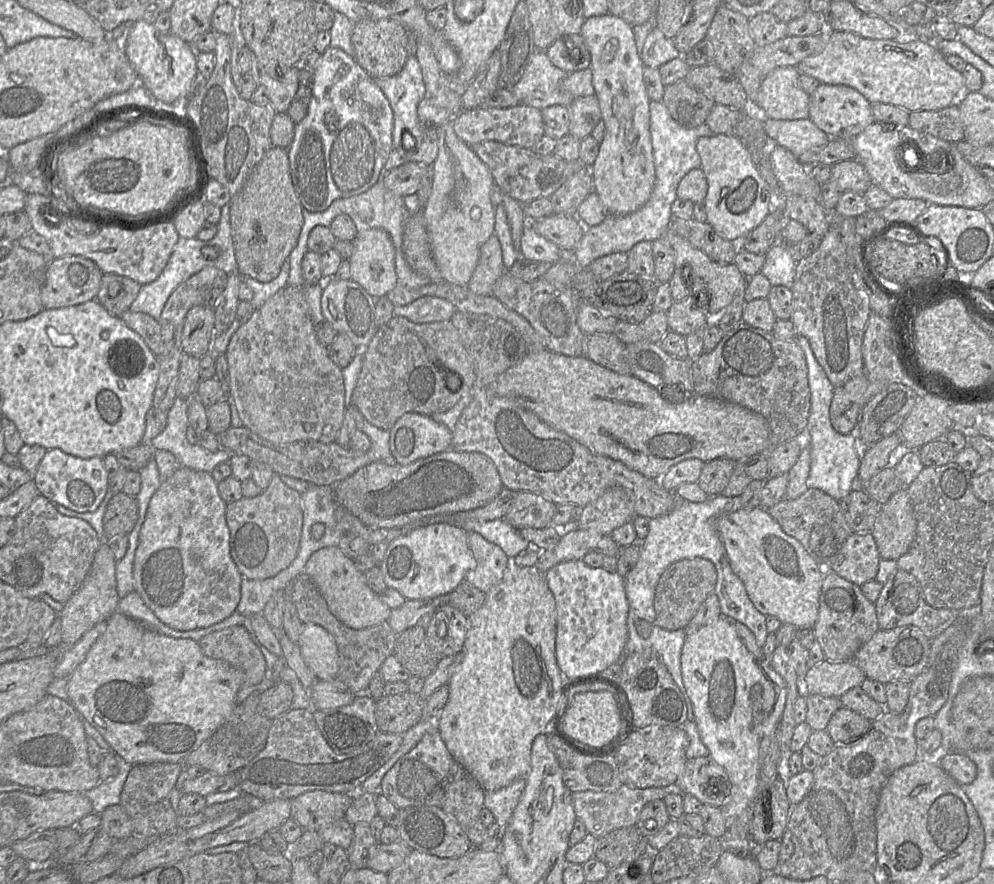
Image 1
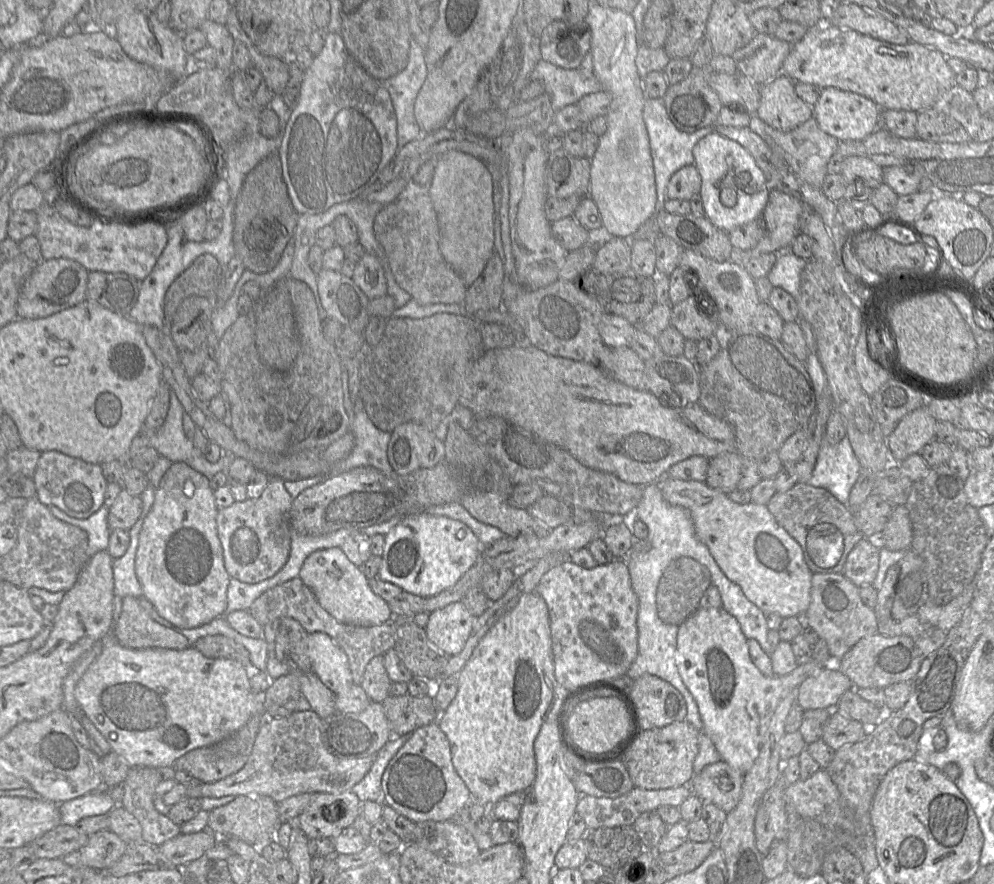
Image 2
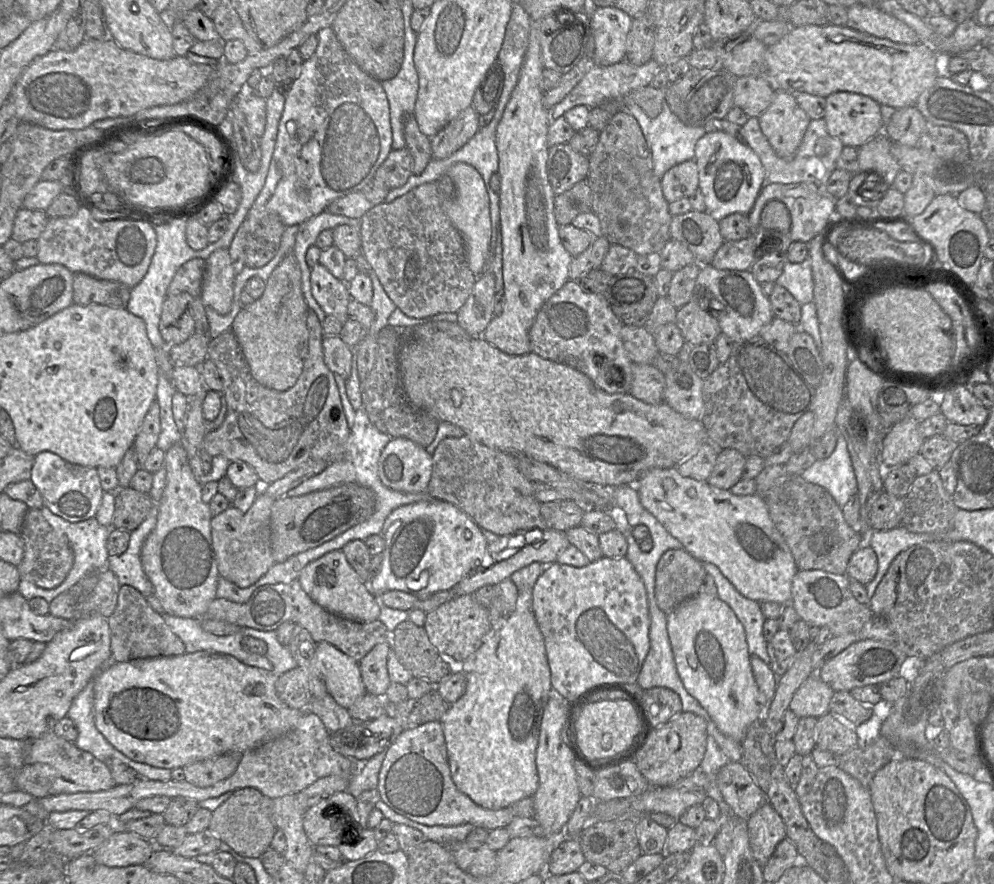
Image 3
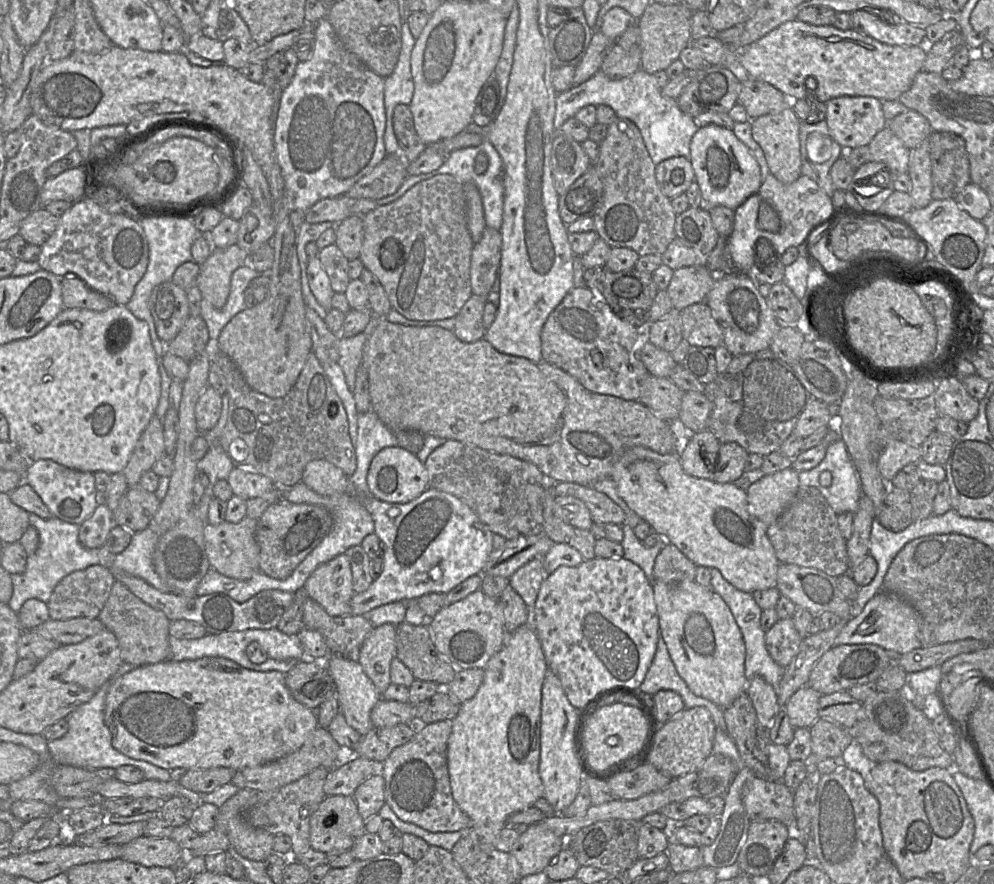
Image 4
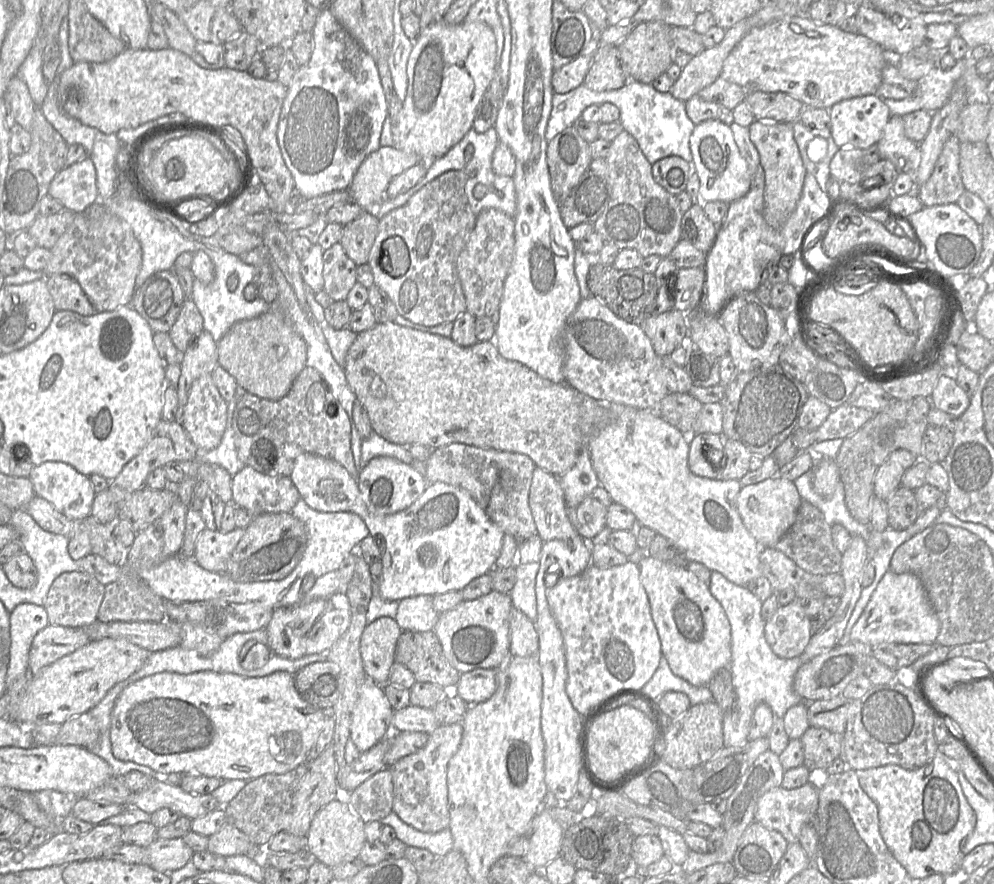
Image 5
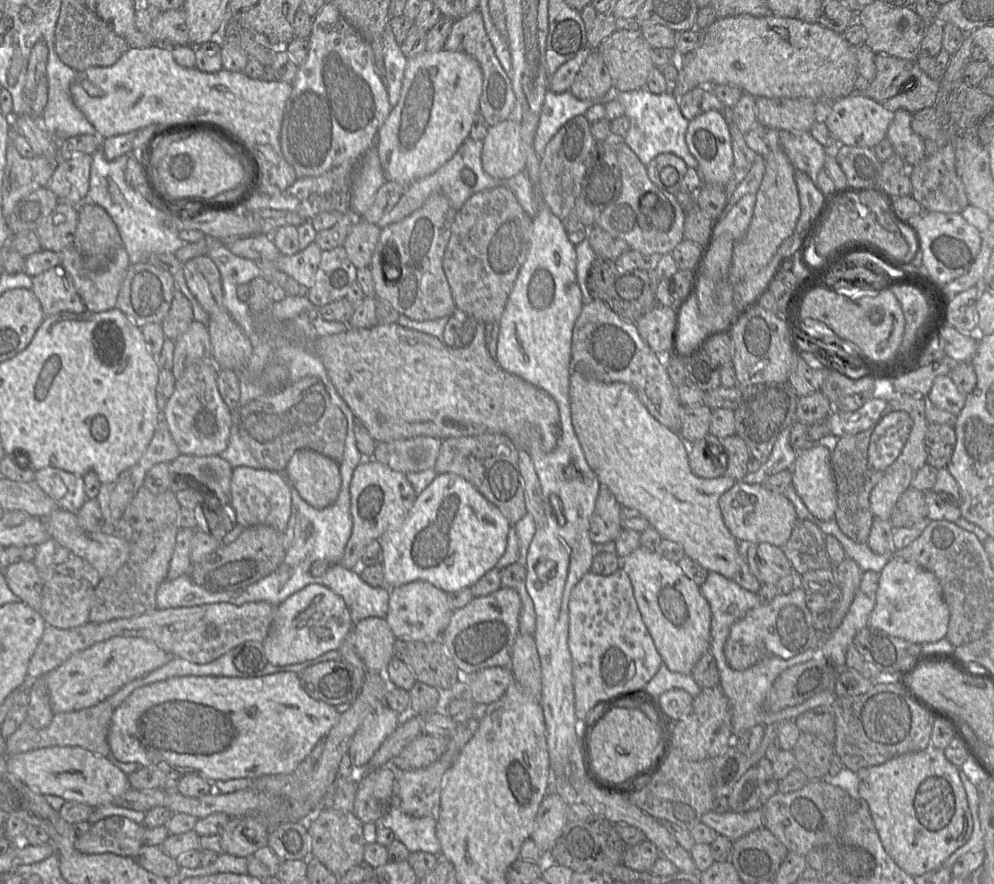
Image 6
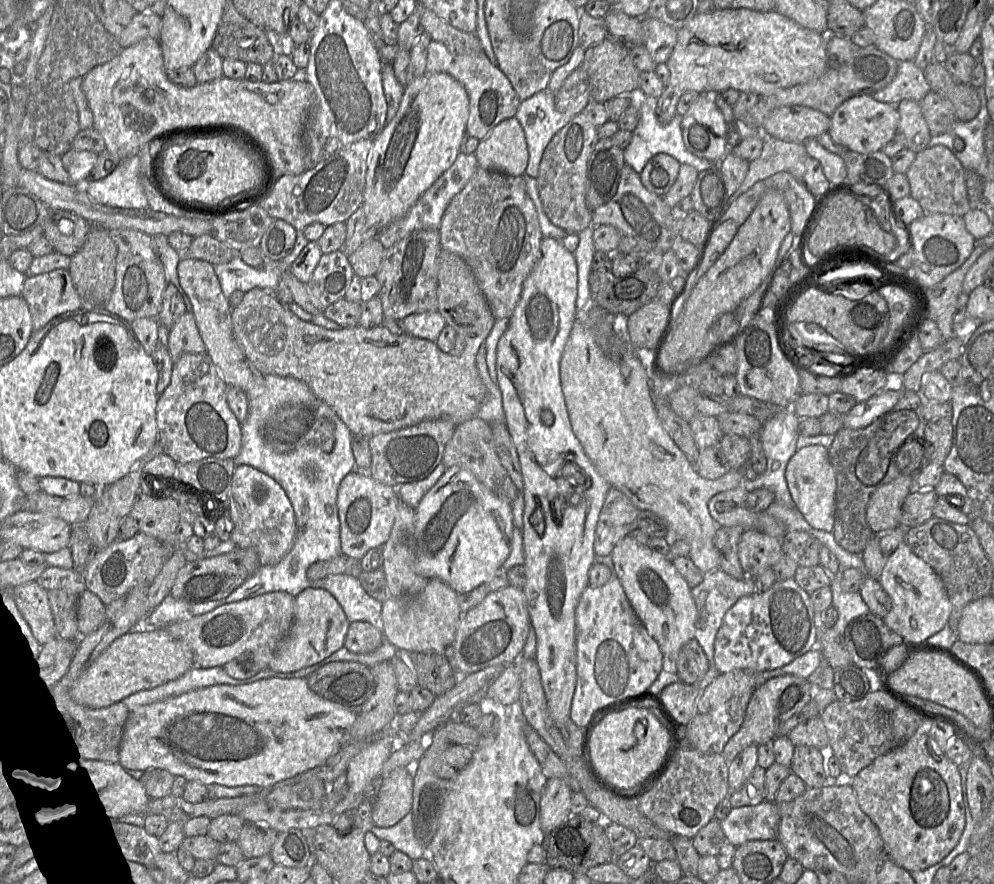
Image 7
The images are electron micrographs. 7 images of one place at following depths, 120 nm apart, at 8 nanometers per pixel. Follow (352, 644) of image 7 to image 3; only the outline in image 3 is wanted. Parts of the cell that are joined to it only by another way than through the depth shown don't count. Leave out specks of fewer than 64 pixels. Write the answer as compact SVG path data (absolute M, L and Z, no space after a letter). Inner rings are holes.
M384 640L358 662L366 693L384 698L391 683L387 670L388 654L391 649L390 640Z

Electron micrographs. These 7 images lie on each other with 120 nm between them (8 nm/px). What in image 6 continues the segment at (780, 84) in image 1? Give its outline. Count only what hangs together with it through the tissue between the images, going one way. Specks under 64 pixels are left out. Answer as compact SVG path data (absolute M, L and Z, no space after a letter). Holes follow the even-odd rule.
M757 124L745 134L746 144L765 161L765 173L756 194L754 213L745 236L735 241L729 268L732 286L764 270L781 244L794 234L801 214L800 200L794 178L795 168L782 149L779 130Z

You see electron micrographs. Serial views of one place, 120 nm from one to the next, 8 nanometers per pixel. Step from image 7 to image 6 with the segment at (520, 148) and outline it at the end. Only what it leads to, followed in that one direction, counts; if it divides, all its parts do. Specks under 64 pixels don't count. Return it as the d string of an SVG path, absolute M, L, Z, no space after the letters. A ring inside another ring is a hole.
M506 120L491 126L483 141L482 168L494 179L508 180L526 167L519 126Z

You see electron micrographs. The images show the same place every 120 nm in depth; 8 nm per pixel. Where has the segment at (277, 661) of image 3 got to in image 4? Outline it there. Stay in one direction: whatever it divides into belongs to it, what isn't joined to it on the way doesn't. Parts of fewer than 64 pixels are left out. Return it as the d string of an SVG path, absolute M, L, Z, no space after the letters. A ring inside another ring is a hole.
M277 627L270 629L252 629L252 636L268 655L275 660L299 660L303 659L303 647L298 634L287 635Z

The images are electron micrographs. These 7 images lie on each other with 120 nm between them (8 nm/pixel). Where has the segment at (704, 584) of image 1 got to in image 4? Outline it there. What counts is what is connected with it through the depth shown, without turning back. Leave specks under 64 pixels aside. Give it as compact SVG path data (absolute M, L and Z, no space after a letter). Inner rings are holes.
M667 544L657 555L653 581L678 583L695 580L697 565L686 557L675 545Z

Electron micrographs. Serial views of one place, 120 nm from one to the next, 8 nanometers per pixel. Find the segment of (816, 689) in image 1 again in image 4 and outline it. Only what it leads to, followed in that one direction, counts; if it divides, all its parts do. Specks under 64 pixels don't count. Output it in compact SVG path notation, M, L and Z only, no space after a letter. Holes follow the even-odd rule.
M808 685L799 688L787 701L784 709L790 724L796 728L810 728L817 719L821 694Z

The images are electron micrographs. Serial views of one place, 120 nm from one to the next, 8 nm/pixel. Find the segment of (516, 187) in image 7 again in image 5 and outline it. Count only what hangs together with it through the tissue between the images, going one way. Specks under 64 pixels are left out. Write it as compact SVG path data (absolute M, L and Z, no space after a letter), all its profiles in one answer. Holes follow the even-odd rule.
M490 208L476 216L476 223L457 262L457 274L466 301L466 311L474 317L491 317L499 309L504 282L514 257L514 217Z

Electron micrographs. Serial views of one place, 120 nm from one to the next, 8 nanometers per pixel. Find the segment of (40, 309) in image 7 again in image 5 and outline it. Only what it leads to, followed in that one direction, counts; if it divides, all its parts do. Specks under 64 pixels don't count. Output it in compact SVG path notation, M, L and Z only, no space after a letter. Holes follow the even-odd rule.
M67 274L45 277L56 311L72 311L82 316L96 313L79 283Z

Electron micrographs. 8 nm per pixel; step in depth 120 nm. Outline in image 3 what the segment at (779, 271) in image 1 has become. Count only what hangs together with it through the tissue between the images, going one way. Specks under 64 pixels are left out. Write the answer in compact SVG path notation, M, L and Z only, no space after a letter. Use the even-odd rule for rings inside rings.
M809 254L800 263L786 260L781 275L774 282L786 288L800 305L813 301L814 281Z

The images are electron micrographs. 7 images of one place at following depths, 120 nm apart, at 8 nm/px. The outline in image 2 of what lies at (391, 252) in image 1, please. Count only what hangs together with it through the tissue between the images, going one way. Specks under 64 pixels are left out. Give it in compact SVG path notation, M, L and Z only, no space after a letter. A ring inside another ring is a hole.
M365 252L356 263L351 279L370 300L387 294L384 268L375 255Z

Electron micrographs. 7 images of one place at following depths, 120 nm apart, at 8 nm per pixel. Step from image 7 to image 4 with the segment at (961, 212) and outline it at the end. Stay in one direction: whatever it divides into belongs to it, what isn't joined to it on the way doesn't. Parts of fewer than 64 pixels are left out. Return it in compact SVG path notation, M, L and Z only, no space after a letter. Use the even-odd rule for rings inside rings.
M932 131L928 136L928 144L932 168L932 199L955 198L971 182L965 141L954 133Z

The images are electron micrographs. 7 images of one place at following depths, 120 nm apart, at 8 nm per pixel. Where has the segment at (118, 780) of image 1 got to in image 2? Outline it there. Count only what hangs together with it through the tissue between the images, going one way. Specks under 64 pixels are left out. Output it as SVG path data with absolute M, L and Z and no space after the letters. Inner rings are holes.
M102 788L99 791L59 803L61 824L76 826L83 818L108 814L118 804L107 789L109 788Z

